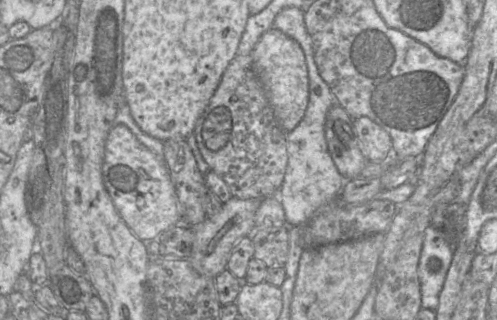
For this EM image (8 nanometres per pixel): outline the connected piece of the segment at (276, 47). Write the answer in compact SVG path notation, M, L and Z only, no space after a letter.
M274 27L259 39L251 53L254 71L264 88L280 128L288 133L303 119L309 100L309 79L301 46Z

